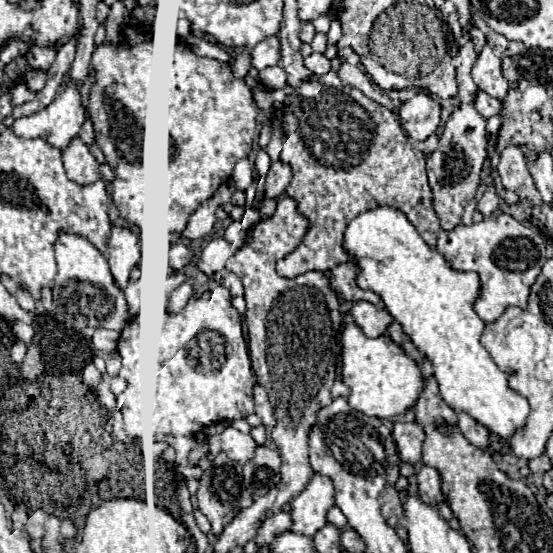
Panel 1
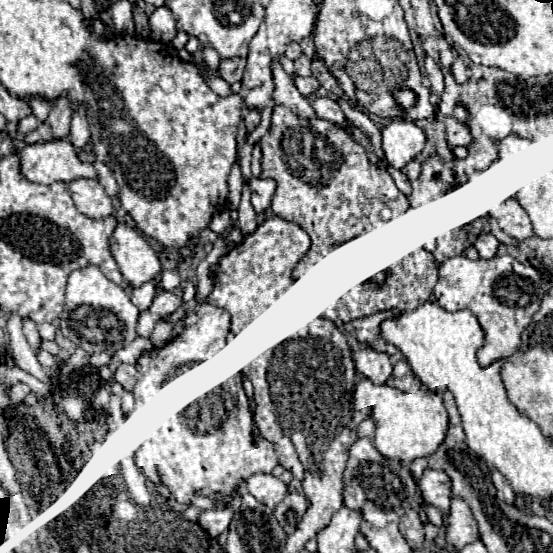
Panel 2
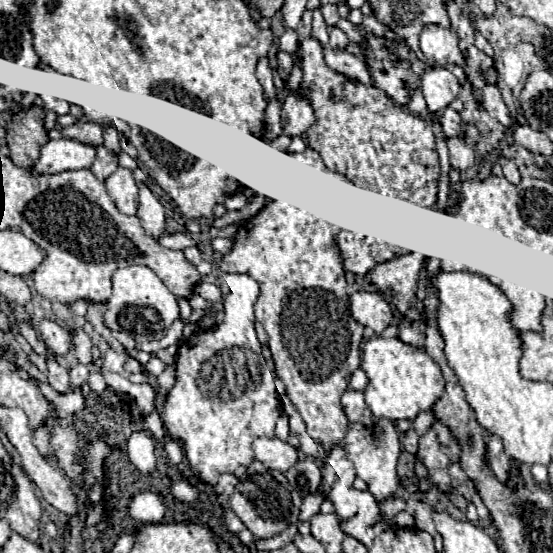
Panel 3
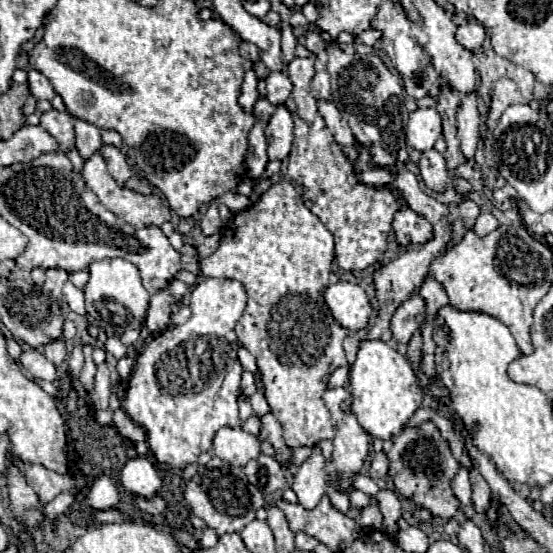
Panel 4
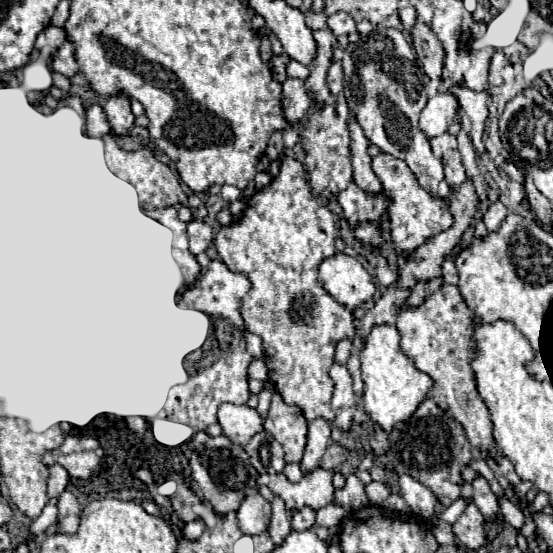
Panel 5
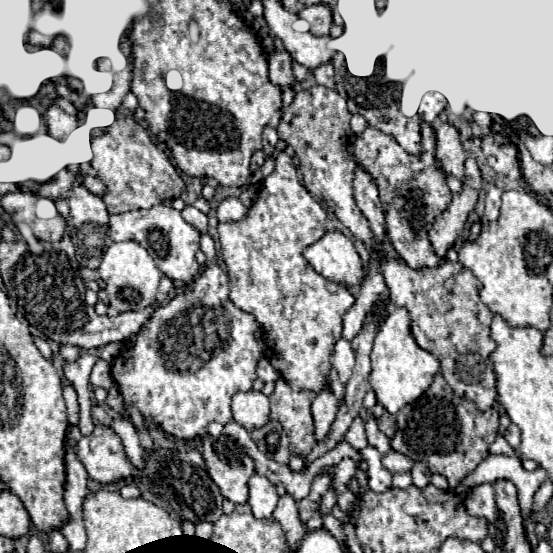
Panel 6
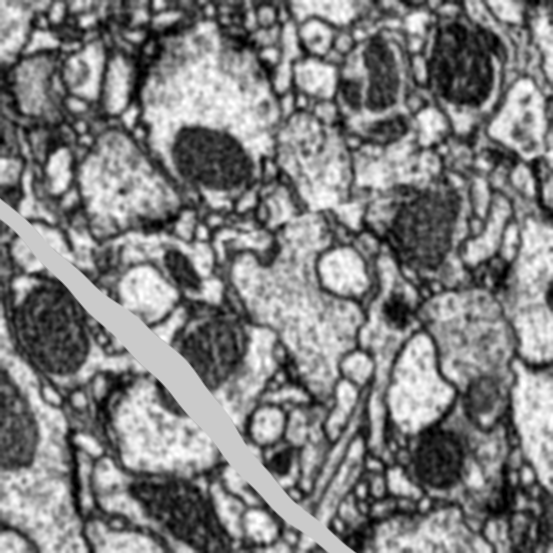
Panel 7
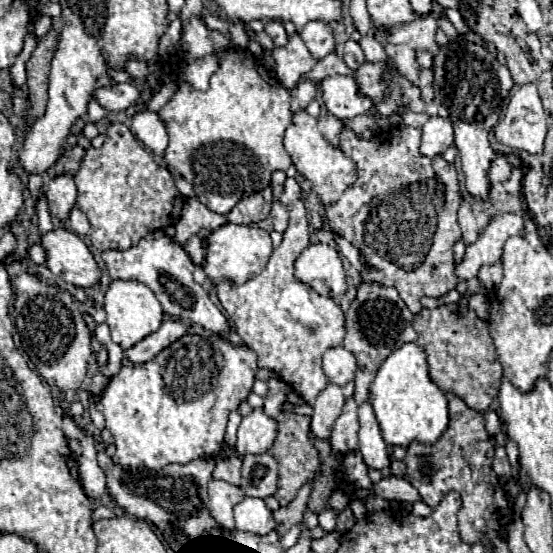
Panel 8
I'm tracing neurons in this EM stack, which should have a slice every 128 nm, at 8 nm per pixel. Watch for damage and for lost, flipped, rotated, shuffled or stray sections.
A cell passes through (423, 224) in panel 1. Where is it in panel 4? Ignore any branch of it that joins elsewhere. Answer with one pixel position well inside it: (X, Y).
(360, 216)

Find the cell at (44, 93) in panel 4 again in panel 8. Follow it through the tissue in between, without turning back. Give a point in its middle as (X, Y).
(120, 97)

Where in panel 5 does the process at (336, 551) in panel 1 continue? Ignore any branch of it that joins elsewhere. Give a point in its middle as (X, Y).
(305, 519)

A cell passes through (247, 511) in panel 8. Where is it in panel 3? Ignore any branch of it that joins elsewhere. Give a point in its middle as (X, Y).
(309, 548)

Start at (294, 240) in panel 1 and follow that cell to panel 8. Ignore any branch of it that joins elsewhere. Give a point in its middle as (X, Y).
(289, 326)

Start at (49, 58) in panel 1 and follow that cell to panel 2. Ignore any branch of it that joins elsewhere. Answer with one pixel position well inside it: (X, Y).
(40, 108)

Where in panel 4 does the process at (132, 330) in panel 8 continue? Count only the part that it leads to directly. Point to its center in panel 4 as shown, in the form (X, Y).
(115, 296)

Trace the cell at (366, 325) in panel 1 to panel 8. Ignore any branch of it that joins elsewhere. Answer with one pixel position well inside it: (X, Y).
(319, 266)

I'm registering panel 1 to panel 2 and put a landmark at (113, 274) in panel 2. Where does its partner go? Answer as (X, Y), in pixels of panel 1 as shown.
(103, 251)

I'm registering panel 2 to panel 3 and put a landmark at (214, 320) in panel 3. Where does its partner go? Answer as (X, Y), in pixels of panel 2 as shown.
(179, 334)

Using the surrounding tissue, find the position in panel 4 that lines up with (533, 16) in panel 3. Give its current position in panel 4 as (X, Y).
(516, 57)

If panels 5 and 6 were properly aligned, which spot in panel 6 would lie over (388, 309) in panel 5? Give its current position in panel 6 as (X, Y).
(386, 292)

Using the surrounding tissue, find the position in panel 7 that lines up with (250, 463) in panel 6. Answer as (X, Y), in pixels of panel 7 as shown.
(248, 499)

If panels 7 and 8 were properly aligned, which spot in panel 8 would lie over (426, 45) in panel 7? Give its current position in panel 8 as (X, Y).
(428, 53)

